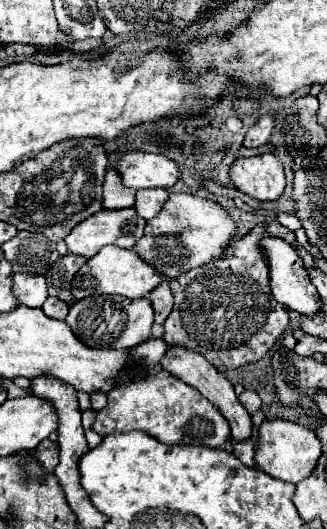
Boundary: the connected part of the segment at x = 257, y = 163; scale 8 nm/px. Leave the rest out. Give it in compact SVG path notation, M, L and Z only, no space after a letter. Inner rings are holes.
M273 153L239 157L229 169L229 179L235 189L261 201L275 201L285 189L283 165Z

